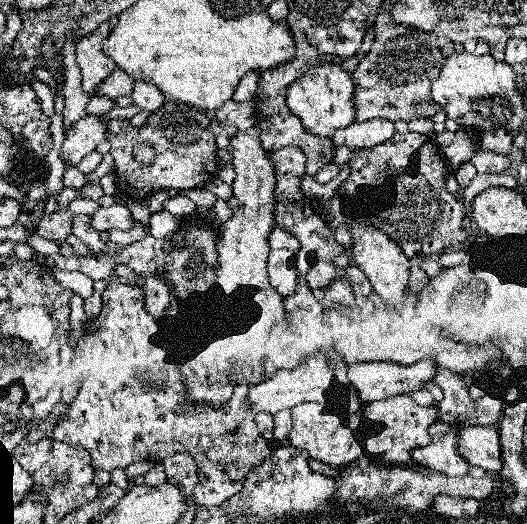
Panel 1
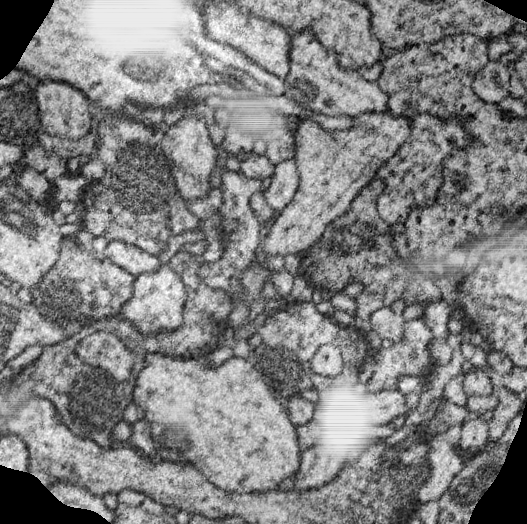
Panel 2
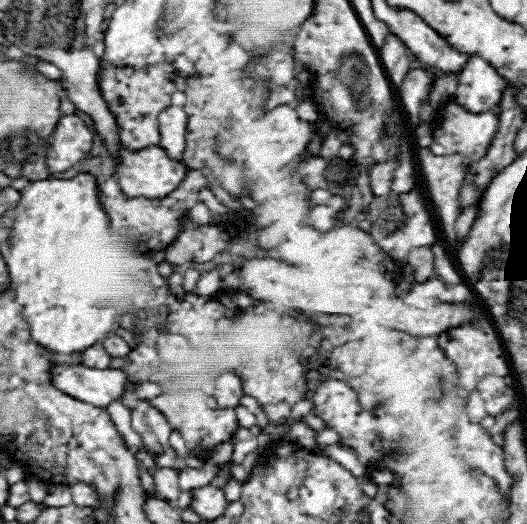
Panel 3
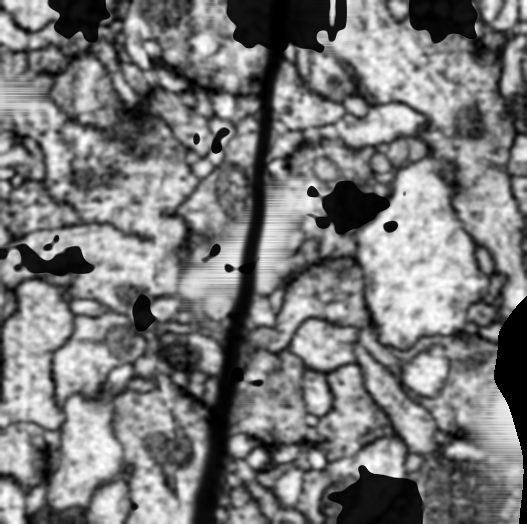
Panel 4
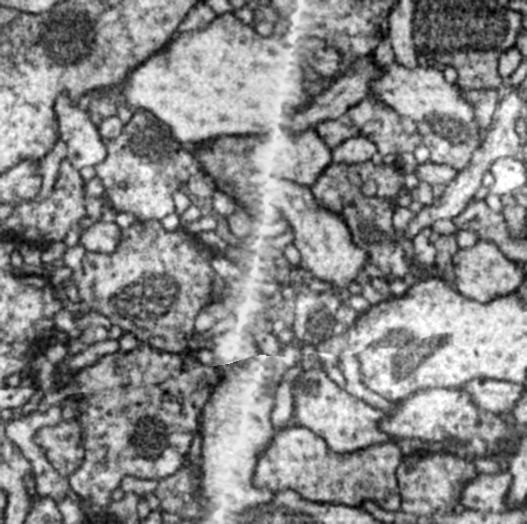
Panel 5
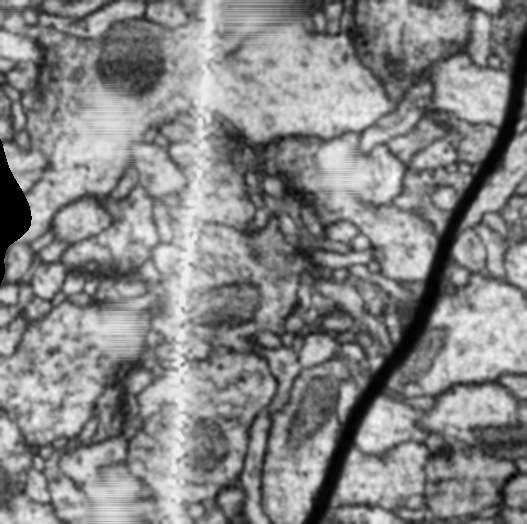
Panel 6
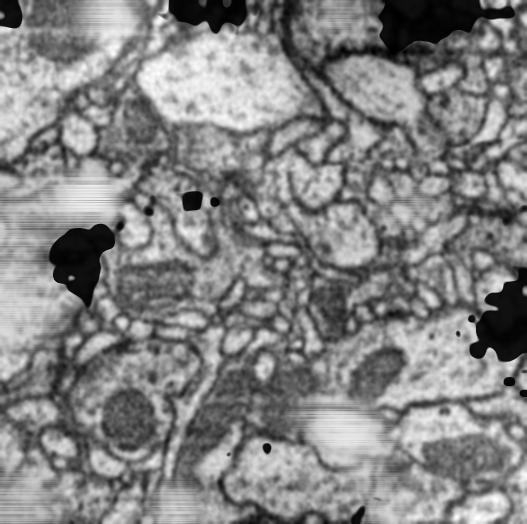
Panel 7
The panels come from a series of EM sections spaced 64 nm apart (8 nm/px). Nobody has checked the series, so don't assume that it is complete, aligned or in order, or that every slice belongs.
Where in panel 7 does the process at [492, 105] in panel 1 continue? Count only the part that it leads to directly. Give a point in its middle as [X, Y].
[381, 88]

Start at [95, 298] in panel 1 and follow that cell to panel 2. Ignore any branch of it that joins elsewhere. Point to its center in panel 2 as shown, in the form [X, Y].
[455, 258]

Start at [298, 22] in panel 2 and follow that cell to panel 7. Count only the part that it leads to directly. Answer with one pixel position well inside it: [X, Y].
[287, 480]

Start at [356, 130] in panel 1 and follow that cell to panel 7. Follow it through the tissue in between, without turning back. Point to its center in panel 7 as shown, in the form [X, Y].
[363, 134]

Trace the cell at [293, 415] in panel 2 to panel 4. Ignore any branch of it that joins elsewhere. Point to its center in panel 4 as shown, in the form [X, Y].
[378, 163]

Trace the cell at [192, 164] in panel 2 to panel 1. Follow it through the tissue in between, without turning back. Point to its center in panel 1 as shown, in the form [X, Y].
[374, 253]

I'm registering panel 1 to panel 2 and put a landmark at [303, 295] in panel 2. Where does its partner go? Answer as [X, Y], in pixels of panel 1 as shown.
[202, 195]

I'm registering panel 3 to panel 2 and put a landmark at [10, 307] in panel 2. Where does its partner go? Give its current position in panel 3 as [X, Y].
[85, 36]

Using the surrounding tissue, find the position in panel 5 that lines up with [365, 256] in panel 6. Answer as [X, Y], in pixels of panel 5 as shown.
[282, 242]

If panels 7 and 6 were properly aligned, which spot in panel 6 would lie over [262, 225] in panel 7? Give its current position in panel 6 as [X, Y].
[324, 238]

